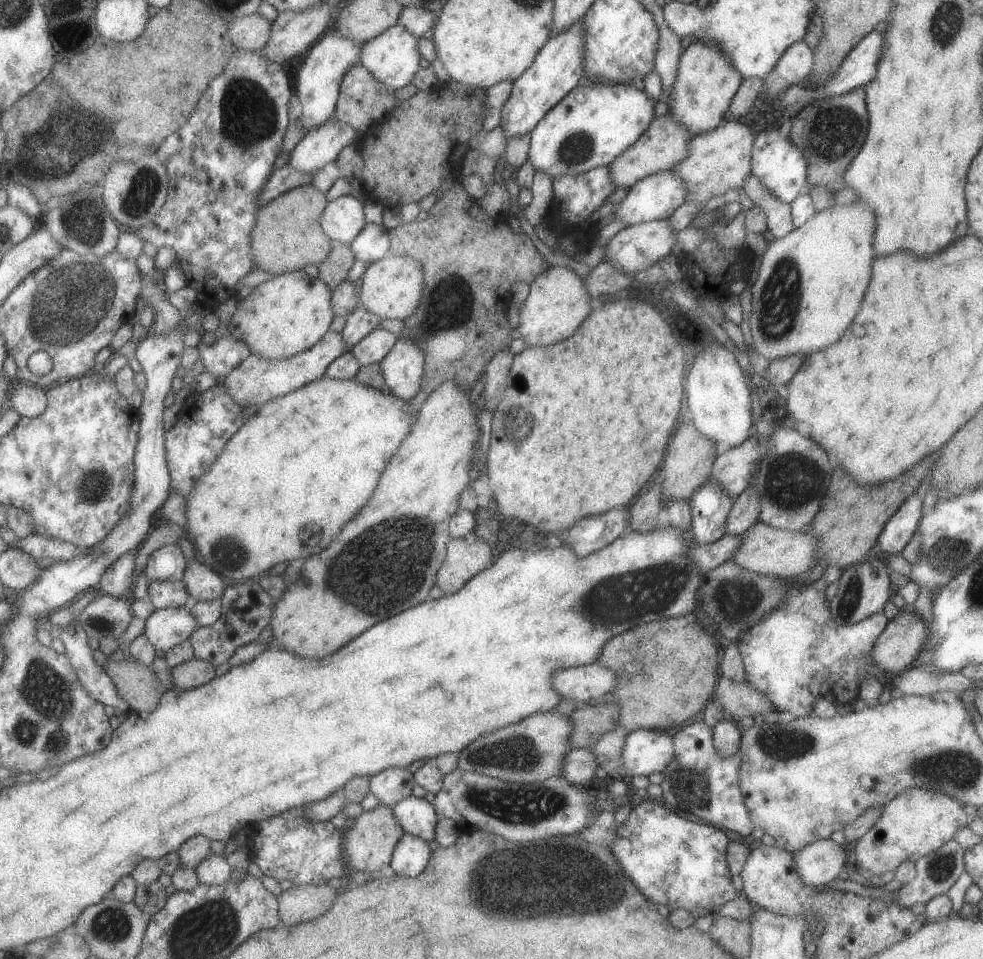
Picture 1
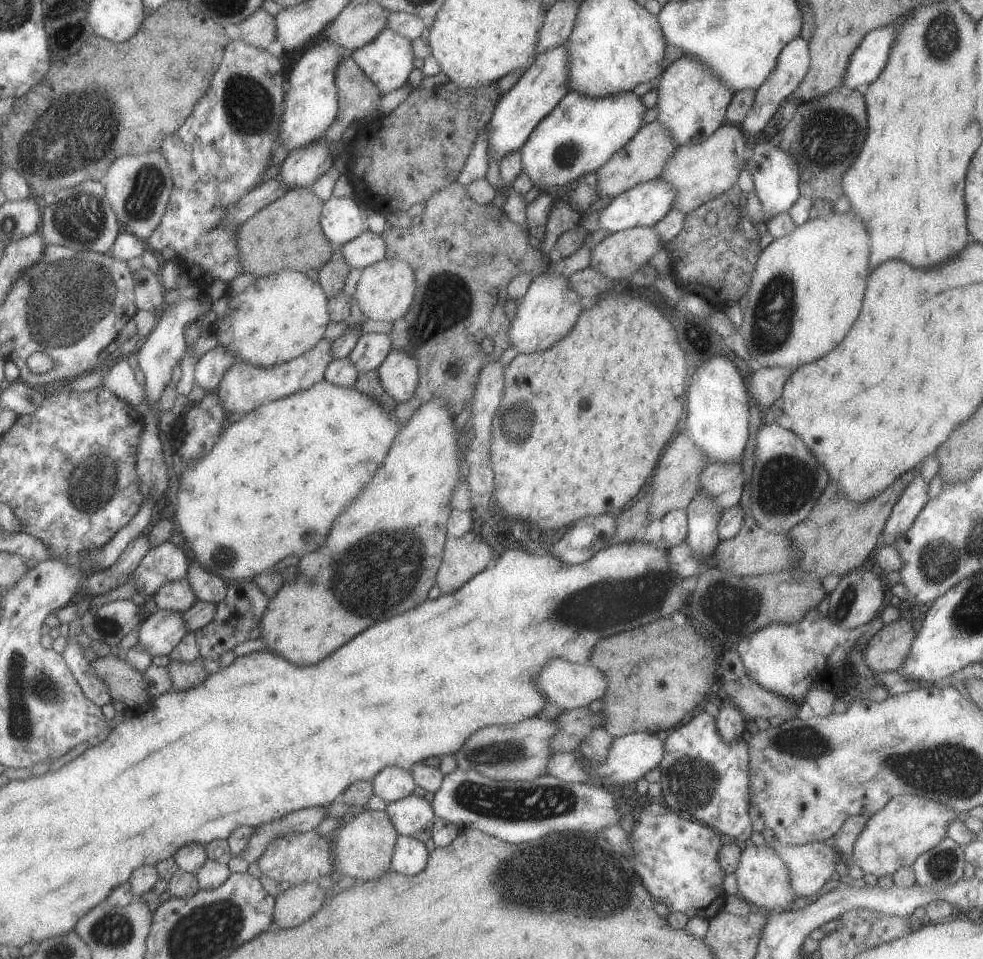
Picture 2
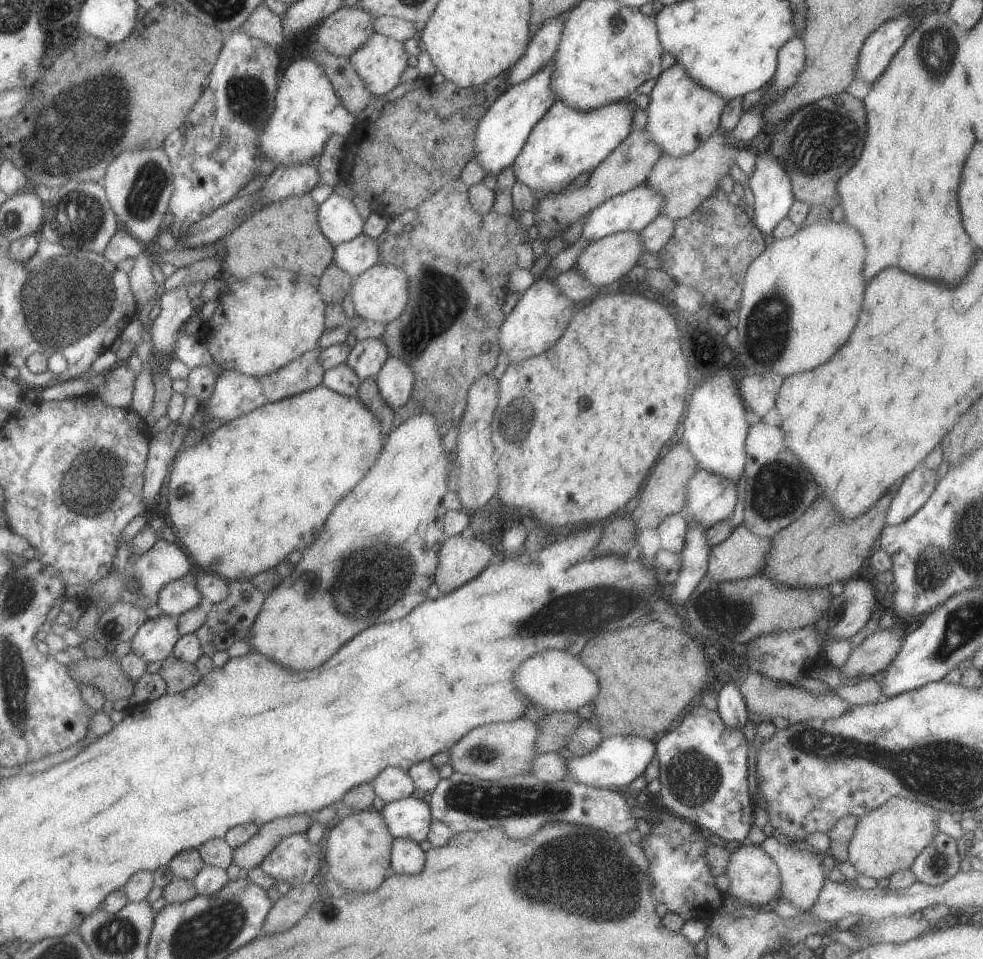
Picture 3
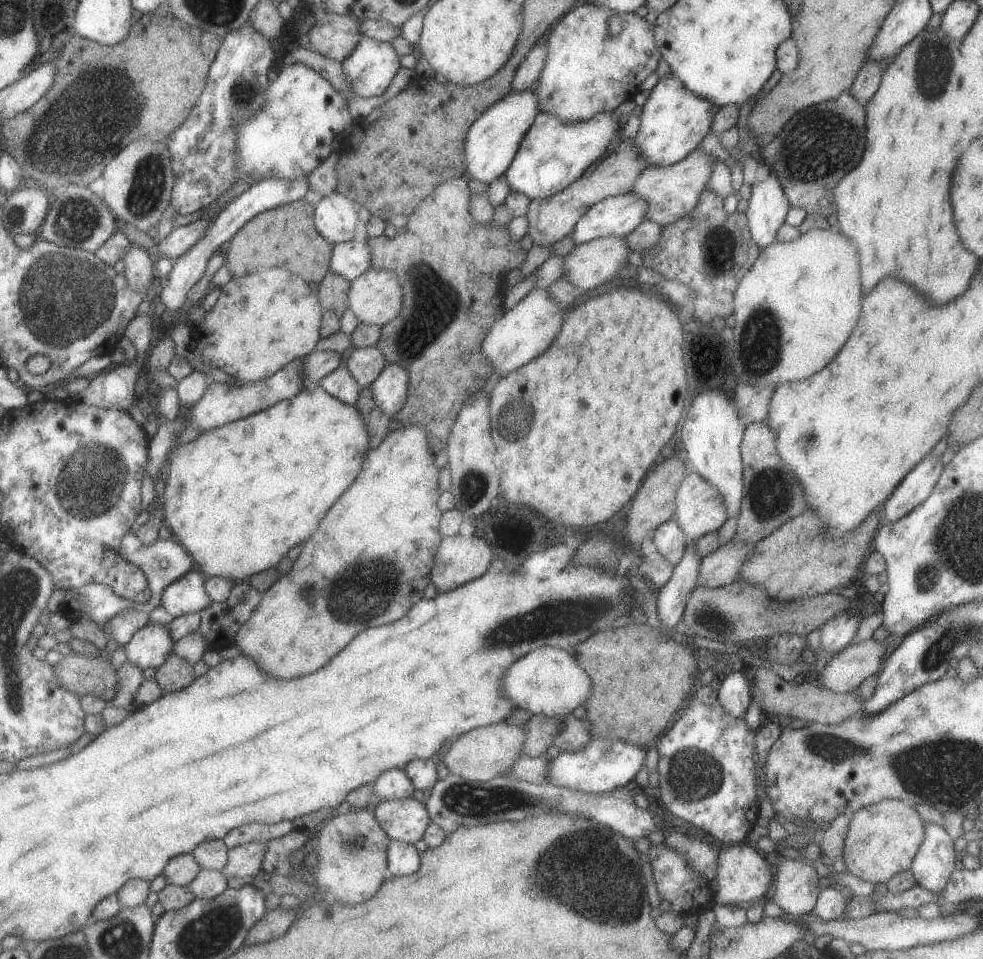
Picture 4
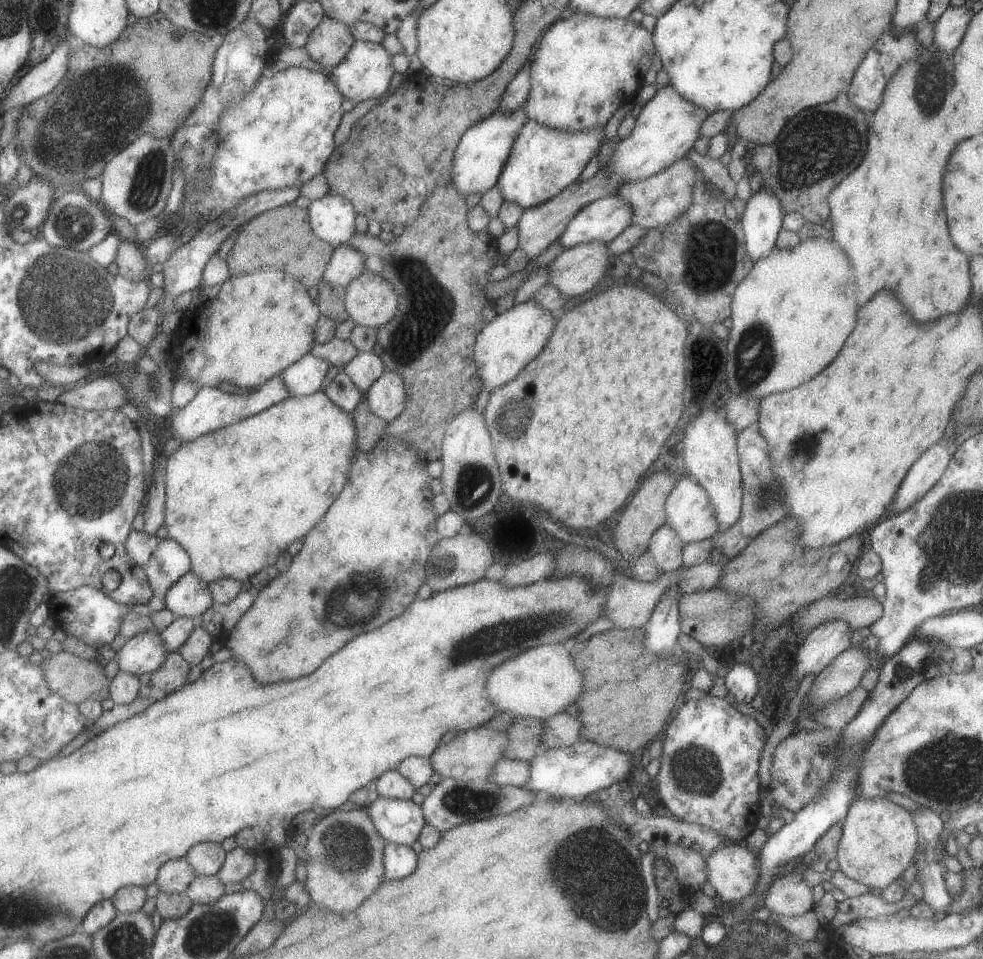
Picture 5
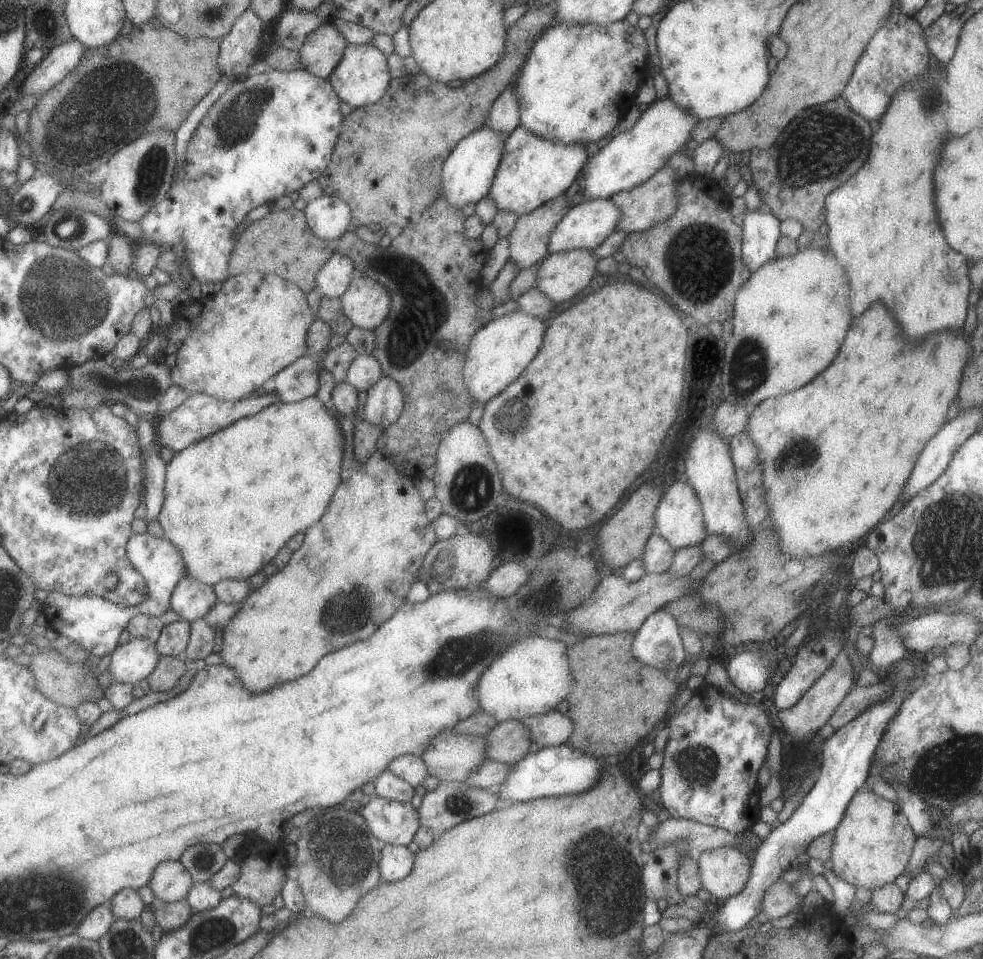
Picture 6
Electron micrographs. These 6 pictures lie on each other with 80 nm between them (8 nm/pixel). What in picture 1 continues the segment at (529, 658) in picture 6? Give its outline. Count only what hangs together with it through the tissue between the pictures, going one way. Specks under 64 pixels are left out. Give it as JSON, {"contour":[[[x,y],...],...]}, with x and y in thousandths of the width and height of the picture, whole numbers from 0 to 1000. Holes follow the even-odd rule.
{"contour":[[[607,689],[598,693],[587,693],[566,699],[562,703],[562,718],[571,728],[585,730],[587,736],[625,722],[627,716],[626,702]]]}

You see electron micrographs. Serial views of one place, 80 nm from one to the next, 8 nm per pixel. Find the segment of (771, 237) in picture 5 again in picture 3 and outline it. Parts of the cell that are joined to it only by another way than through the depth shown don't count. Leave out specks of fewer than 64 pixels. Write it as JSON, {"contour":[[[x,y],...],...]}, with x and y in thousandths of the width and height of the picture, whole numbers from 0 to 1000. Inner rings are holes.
{"contour":[[[780,156],[768,158],[768,171],[765,180],[761,184],[760,192],[767,204],[766,215],[761,219],[765,233],[772,239],[772,242],[778,248],[779,252],[784,250],[783,242],[787,234],[793,230],[802,223],[807,213],[808,204],[806,201],[806,192],[798,176],[797,169],[786,165]]]}

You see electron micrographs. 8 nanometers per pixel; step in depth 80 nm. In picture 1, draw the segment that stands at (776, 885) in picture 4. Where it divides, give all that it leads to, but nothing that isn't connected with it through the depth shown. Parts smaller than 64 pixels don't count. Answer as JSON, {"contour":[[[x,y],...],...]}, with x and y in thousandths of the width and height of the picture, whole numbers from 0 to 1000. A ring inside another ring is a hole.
{"contour":[[[835,875],[805,889],[813,916],[820,923],[839,923],[851,916],[854,906],[864,900],[865,886],[845,875]]]}

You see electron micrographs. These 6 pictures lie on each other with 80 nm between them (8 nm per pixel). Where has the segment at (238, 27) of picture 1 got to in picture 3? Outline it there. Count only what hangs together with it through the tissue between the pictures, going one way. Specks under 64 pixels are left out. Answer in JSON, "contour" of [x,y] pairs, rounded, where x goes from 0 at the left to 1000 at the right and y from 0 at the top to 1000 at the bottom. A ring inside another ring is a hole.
{"contour":[[[268,3],[253,15],[244,31],[276,48],[286,47],[289,44],[286,19],[276,13]]]}

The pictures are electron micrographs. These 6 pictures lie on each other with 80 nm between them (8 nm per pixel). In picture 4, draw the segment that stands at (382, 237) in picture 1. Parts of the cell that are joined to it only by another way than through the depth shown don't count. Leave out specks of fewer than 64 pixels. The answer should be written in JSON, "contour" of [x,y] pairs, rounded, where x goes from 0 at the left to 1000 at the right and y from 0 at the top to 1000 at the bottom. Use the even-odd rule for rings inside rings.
{"contour":[[[371,252],[343,253],[338,257],[334,283],[357,294],[375,281],[375,267]]]}

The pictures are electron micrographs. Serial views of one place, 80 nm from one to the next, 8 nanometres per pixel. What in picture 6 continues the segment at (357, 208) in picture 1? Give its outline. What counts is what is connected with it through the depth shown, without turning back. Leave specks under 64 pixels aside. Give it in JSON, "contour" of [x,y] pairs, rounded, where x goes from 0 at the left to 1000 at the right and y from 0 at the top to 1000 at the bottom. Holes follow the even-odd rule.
{"contour":[[[331,201],[311,211],[308,222],[316,242],[336,254],[358,239],[356,217],[341,202]]]}

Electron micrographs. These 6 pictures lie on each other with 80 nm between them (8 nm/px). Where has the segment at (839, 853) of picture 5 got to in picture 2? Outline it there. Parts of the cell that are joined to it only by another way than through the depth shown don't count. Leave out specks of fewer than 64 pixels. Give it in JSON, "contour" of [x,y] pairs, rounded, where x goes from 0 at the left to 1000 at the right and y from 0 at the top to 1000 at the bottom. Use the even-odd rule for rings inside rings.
{"contour":[[[930,828],[910,829],[901,839],[882,854],[870,875],[866,900],[880,910],[891,914],[907,912],[914,905],[926,903],[942,886],[949,884],[962,873],[962,861],[969,855],[982,855],[984,846],[970,846],[962,838]]]}

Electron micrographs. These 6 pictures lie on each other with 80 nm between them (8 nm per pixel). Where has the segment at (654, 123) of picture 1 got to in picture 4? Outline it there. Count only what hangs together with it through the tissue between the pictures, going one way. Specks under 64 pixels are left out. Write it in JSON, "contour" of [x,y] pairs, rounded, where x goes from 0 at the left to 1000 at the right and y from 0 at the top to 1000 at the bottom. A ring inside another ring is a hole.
{"contour":[[[632,144],[628,154],[617,161],[599,184],[590,184],[579,194],[563,202],[561,206],[548,206],[544,211],[539,211],[536,215],[534,229],[536,229],[536,240],[534,244],[538,246],[544,257],[561,258],[572,246],[577,246],[583,240],[585,231],[597,221],[597,217],[615,205],[636,202],[642,199],[642,194],[646,186],[650,184],[656,175],[656,167],[650,163],[646,156],[646,146],[642,144]]]}

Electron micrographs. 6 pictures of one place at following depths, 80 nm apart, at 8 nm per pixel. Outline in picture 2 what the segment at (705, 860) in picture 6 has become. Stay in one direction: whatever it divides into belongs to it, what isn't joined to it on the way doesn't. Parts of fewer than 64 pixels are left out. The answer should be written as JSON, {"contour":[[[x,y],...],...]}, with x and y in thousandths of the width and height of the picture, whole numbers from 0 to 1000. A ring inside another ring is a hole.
{"contour":[[[765,881],[756,884],[747,912],[750,918],[750,932],[762,941],[768,949],[800,952],[805,950],[805,943],[810,934],[804,923],[803,908],[786,883]]]}

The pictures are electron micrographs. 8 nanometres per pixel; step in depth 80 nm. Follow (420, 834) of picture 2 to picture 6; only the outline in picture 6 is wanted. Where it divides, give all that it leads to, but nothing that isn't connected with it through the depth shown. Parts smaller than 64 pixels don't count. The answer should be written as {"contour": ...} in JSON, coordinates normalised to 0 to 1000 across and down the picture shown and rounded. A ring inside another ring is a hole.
{"contour":[[[378,830],[365,845],[375,868],[397,881],[414,881],[427,862],[425,845],[417,836],[397,835]]]}

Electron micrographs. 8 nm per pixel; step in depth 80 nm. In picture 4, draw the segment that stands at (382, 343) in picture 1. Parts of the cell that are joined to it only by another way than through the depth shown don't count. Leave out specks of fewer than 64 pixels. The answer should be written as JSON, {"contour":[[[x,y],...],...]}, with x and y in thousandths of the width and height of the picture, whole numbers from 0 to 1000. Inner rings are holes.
{"contour":[[[380,360],[360,364],[351,382],[357,394],[368,406],[375,404],[384,395],[393,377],[386,363]]]}

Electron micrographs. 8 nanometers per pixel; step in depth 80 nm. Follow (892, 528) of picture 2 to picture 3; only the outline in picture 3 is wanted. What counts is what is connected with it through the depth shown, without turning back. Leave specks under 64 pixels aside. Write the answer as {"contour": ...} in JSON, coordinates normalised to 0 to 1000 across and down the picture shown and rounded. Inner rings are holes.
{"contour":[[[938,484],[931,487],[911,509],[902,531],[901,546],[911,547],[923,542],[949,513],[950,490],[942,489]]]}

